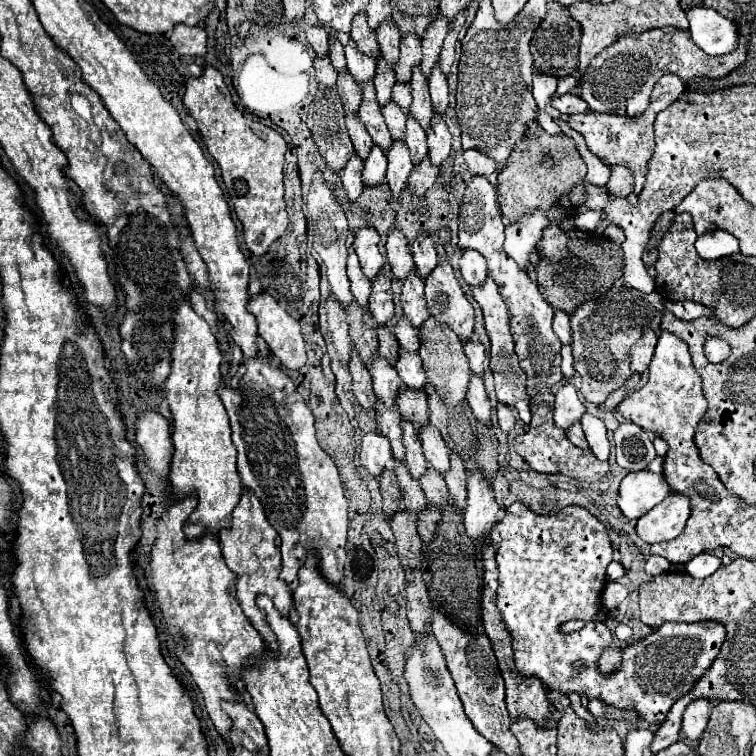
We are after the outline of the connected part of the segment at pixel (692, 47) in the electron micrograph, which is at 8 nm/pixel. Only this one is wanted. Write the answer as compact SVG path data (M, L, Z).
M738 22L738 46L732 54L724 56L708 56L704 54L690 38L688 32L676 28L652 28L640 34L622 36L604 52L600 52L580 76L574 92L588 104L592 112L602 114L620 114L620 116L638 116L648 108L650 92L656 80L662 74L676 72L682 80L708 76L708 78L722 78L740 66L748 56L748 38L750 38L750 24Z

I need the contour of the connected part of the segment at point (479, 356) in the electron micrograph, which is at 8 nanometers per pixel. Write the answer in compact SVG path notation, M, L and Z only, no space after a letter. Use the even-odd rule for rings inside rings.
M476 336L468 338L468 342L464 342L464 354L468 356L470 370L476 372L478 376L484 376L484 370L482 370L482 362L484 362L484 346L482 346L482 342L480 342Z

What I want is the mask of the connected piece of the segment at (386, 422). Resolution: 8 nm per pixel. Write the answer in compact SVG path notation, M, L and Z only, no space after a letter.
M378 400L376 402L376 421L378 430L392 442L392 454L394 459L403 461L405 459L405 448L402 444L402 429L400 426L400 412L396 410L386 410L386 406Z

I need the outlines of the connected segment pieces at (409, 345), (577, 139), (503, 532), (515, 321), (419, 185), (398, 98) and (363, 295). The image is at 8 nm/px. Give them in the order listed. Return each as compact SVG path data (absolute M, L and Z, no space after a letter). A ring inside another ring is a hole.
M404 316L394 324L394 334L396 334L402 350L406 350L410 354L416 354L418 352L418 346L420 346L418 330Z
M557 119L556 123L560 126L561 131L565 135L574 140L578 152L580 152L580 156L582 156L582 160L584 160L584 164L586 164L586 168L588 168L586 180L588 180L588 182L592 182L592 184L604 186L604 184L608 182L608 178L610 178L610 168L608 168L606 164L602 164L602 162L600 162L600 160L598 160L598 158L588 150L584 138L582 138L576 130L572 129L566 121Z
M514 502L506 508L506 516L496 524L500 532L500 548L498 548L498 608L502 612L504 624L512 636L514 644L514 660L522 674L536 676L548 688L556 688L562 694L586 694L588 698L600 698L606 704L612 704L620 710L634 708L648 724L662 724L672 704L688 694L692 686L702 678L716 660L720 646L724 642L724 626L720 622L666 622L658 630L654 630L648 638L634 642L624 648L622 666L612 674L598 672L598 658L604 648L610 646L610 630L604 624L592 622L594 614L602 604L602 588L606 582L606 566L612 562L612 542L608 530L602 522L598 522L588 510L580 506L566 506L552 516L540 516L526 508L522 502ZM568 620L586 620L584 630L564 634L560 632L562 622Z
M472 176L472 180L468 182L466 190L464 190L464 198L460 204L460 226L458 226L458 246L462 250L478 250L486 262L488 262L488 276L498 284L498 290L504 298L504 302L508 302L508 310L512 314L510 318L510 330L512 330L512 338L514 338L514 352L520 360L520 368L526 372L528 376L528 396L530 396L530 406L532 406L532 422L530 422L530 430L522 436L518 436L514 440L514 450L530 464L532 470L536 472L544 472L544 474L564 474L570 478L578 478L584 482L598 482L604 476L608 476L612 472L608 462L600 462L592 452L588 450L580 450L576 446L572 446L572 442L566 438L564 430L560 430L554 420L552 420L552 406L554 406L554 394L552 388L562 380L562 370L560 370L560 340L552 330L552 316L554 310L552 306L544 300L544 296L540 294L538 286L534 284L534 280L506 254L504 250L504 224L502 224L502 216L500 216L500 208L498 208L498 198L496 198L496 186L488 182L486 176Z
M426 156L424 162L420 162L420 166L414 166L408 178L410 192L414 192L416 196L422 196L428 188L434 186L438 174L440 174L440 166L432 166L432 162L428 162L428 156Z
M396 82L394 90L392 90L392 100L396 104L400 104L402 110L406 110L412 104L412 94L410 94L410 84L406 82Z
M350 248L350 254L348 254L348 278L350 278L350 284L352 284L352 294L356 298L356 302L360 306L368 306L368 296L370 296L370 280L364 276L362 268L360 268L360 262L358 262L358 256L356 252Z

